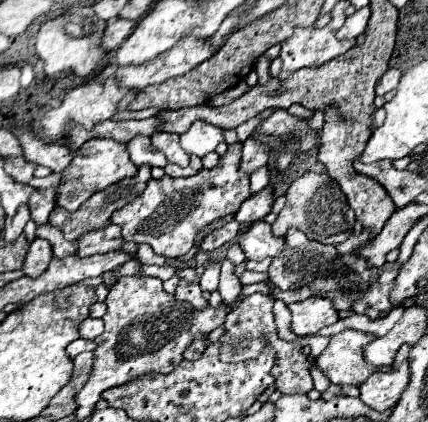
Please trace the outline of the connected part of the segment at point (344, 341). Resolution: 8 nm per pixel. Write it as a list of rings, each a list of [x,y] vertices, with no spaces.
[[[342,330],[330,336],[326,350],[316,356],[316,366],[330,378],[332,384],[362,384],[372,372],[382,368],[372,368],[364,356],[362,346],[372,342],[374,336],[356,332],[356,330]]]

